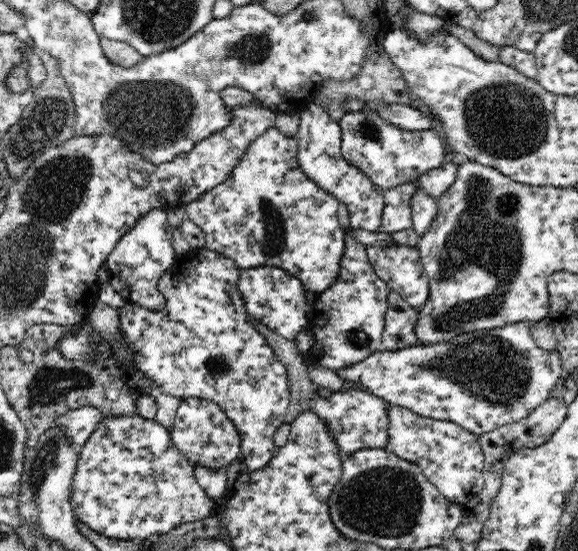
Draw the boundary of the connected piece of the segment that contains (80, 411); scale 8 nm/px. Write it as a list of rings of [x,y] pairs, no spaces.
[[[82,407],[69,410],[66,414],[54,419],[53,426],[59,426],[66,435],[66,440],[79,453],[86,444],[88,437],[94,432],[96,425],[106,418],[100,409]]]

